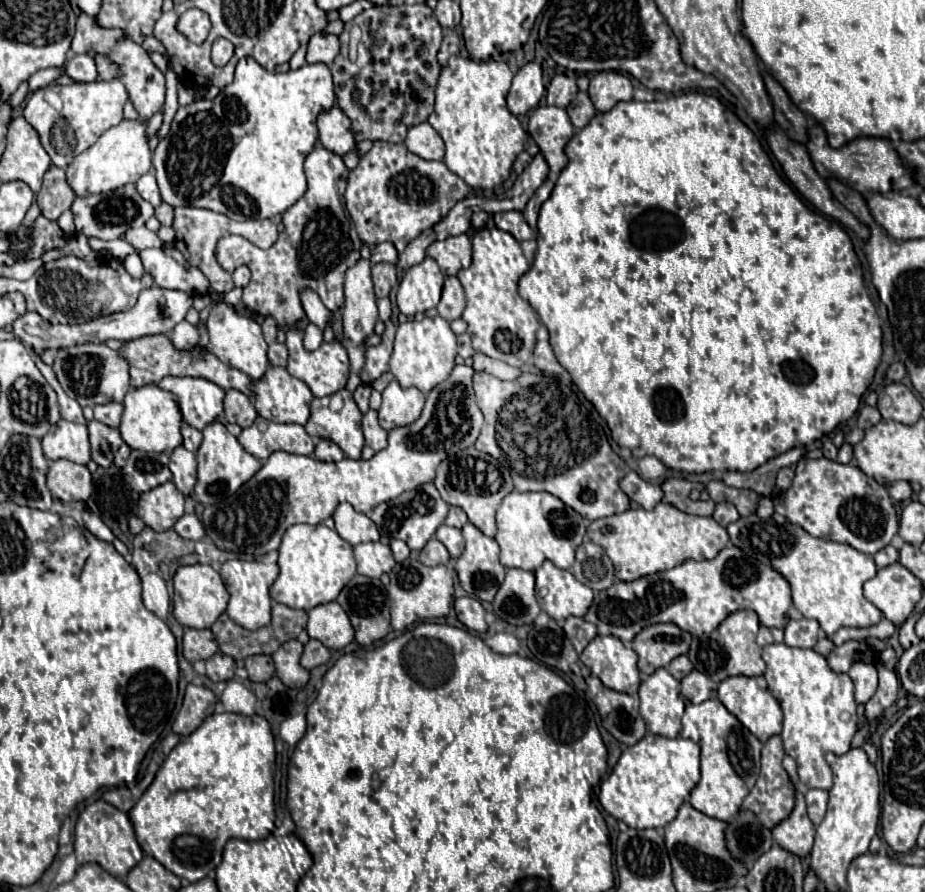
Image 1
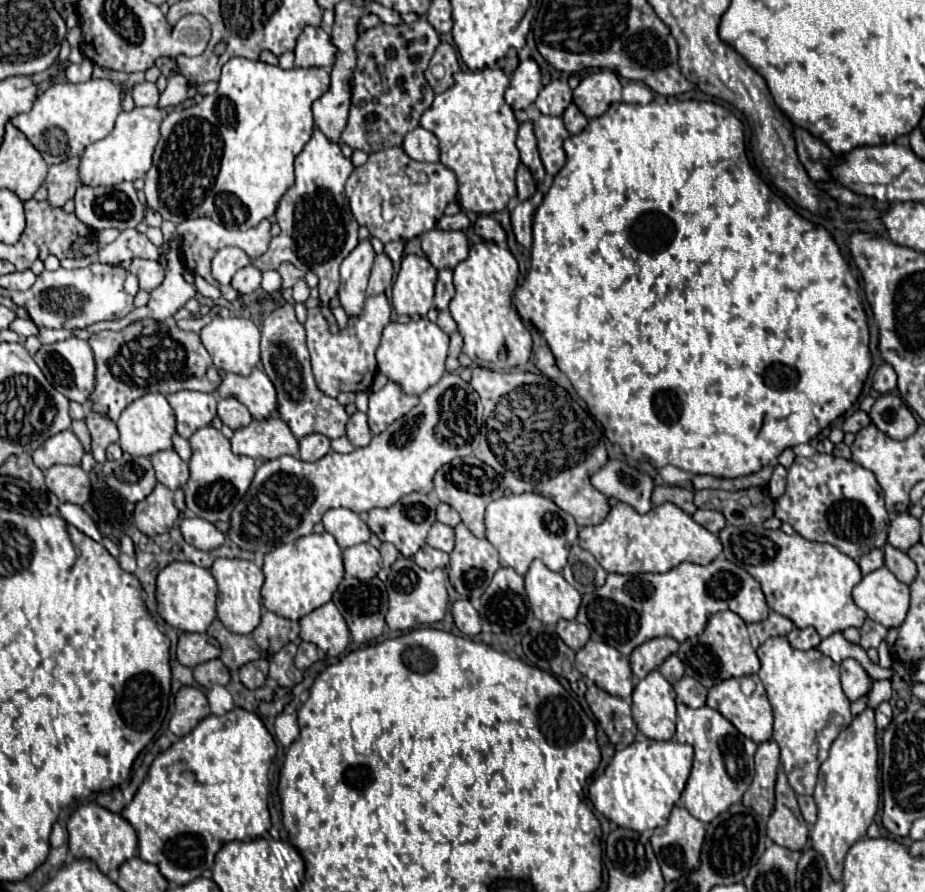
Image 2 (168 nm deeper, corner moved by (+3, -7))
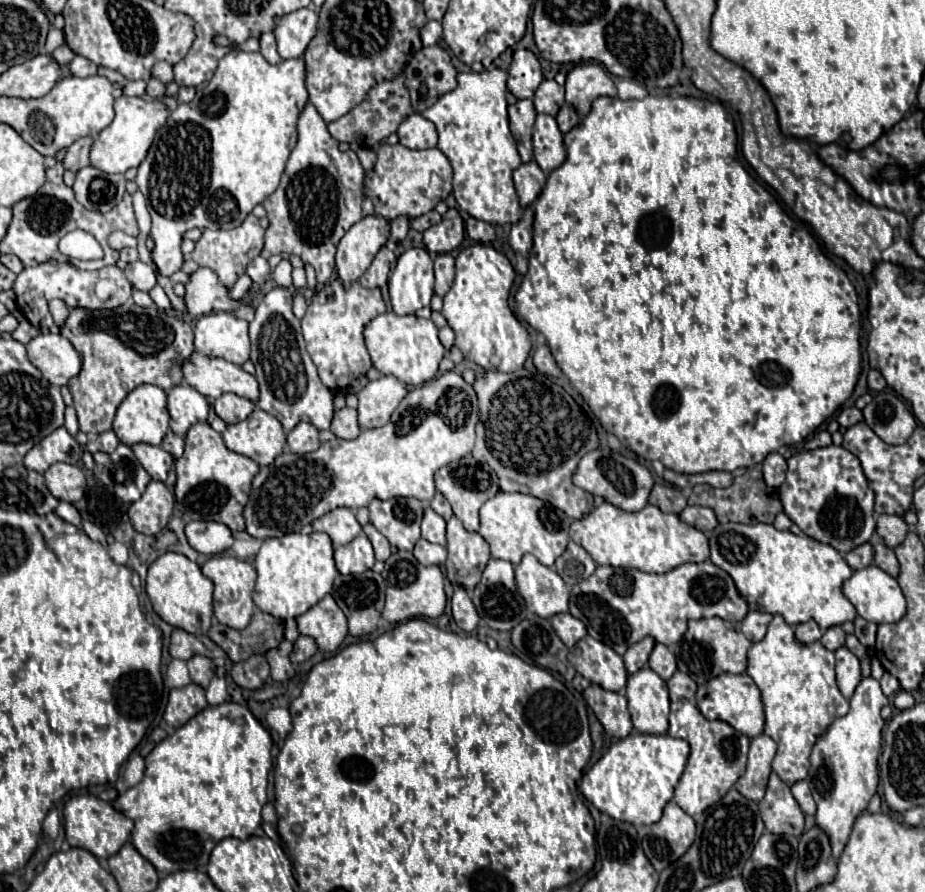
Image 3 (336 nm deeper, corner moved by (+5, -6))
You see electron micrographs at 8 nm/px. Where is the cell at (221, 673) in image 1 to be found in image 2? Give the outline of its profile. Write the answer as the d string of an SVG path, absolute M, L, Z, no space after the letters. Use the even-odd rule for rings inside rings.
M216 658L216 660L208 660L206 664L198 664L194 668L194 678L200 686L212 688L216 684L226 686L230 680L230 674L228 674L228 668L222 664L222 660Z

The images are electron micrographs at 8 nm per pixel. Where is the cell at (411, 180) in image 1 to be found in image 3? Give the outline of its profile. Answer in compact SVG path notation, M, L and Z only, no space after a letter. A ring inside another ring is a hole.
M380 145L376 149L376 163L364 177L364 197L374 203L374 215L394 221L396 217L404 215L410 221L416 217L432 211L438 201L446 199L452 193L452 167L446 155L440 149L426 149L426 151L410 151L404 145ZM436 173L442 179L442 193L436 199L424 195L430 185L430 175Z

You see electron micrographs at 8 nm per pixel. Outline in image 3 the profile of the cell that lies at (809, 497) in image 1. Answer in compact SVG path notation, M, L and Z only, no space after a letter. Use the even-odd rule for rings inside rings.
M830 445L792 455L788 459L786 481L780 487L780 501L792 523L808 537L828 543L838 553L848 553L862 543L868 543L876 531L874 491L870 489L856 455L844 447Z

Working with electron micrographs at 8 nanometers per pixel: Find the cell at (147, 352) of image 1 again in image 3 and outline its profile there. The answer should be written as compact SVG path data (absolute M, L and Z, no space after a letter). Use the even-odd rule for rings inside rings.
M130 301L124 303L124 307L118 307L116 311L84 311L84 309L70 311L60 333L64 337L68 337L68 341L84 357L80 375L76 379L72 379L72 383L68 385L72 397L74 397L74 409L76 409L76 415L80 421L80 431L84 431L84 433L110 431L118 405L136 387L150 383L150 385L156 385L156 387L168 391L168 389L180 385L184 379L182 365L194 353L194 329L190 323L168 315L168 313L160 311L158 307L142 309Z

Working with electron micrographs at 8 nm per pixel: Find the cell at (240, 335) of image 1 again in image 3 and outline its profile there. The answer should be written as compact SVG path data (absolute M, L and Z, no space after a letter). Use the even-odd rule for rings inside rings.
M210 313L196 321L196 351L206 357L220 357L244 365L250 359L248 321L230 313Z

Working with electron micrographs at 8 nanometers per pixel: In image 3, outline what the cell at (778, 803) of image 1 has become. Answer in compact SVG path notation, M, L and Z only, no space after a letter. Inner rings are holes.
M758 735L750 741L750 753L748 753L748 767L746 775L740 777L734 785L736 791L740 791L750 801L762 801L768 777L772 773L772 759L776 755L776 743L768 735Z

